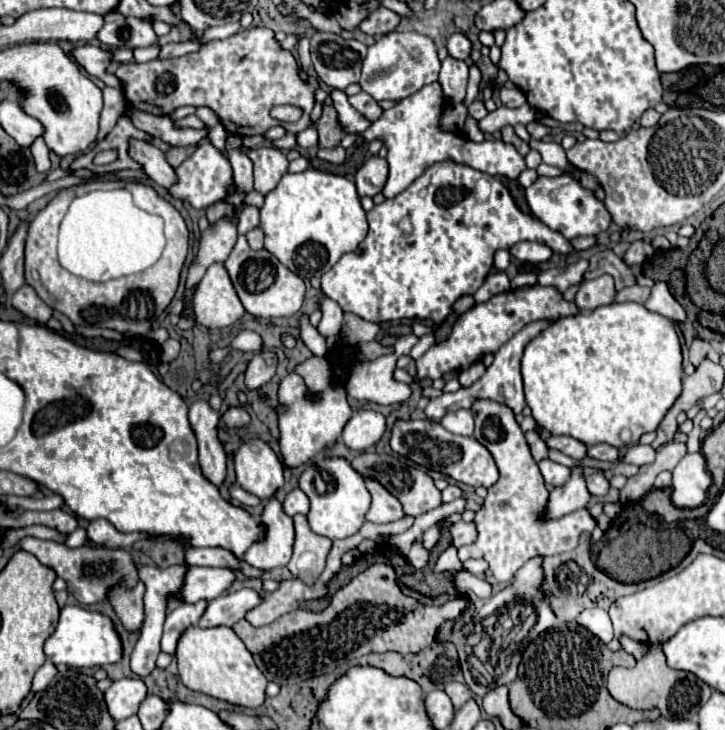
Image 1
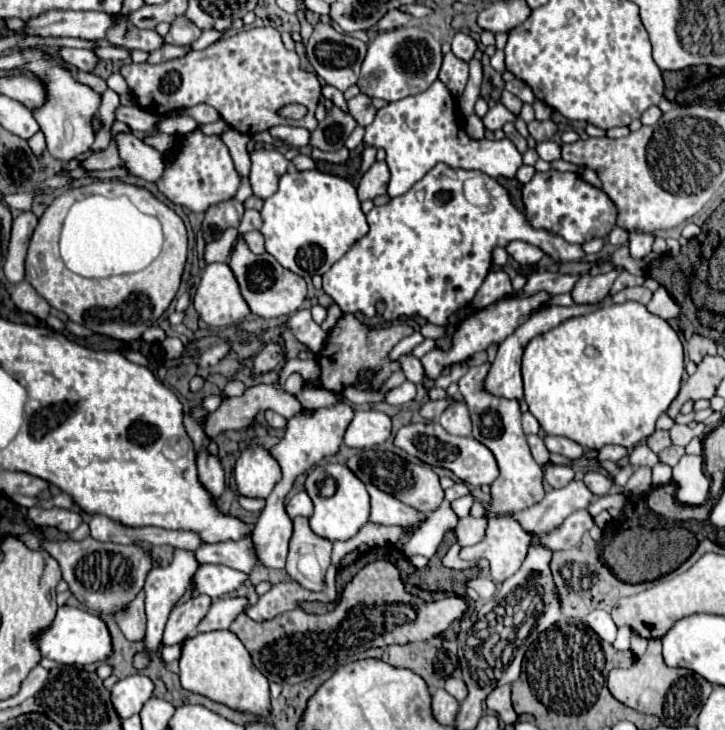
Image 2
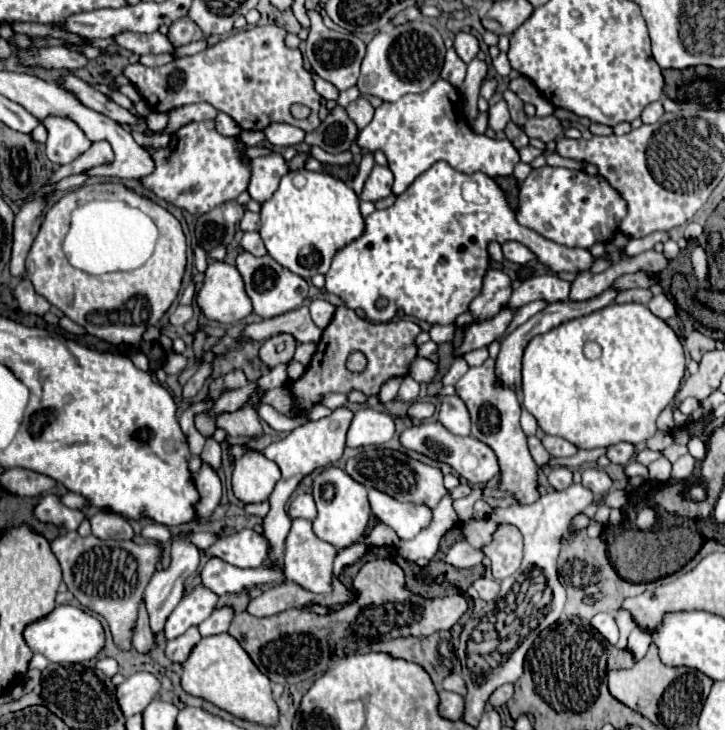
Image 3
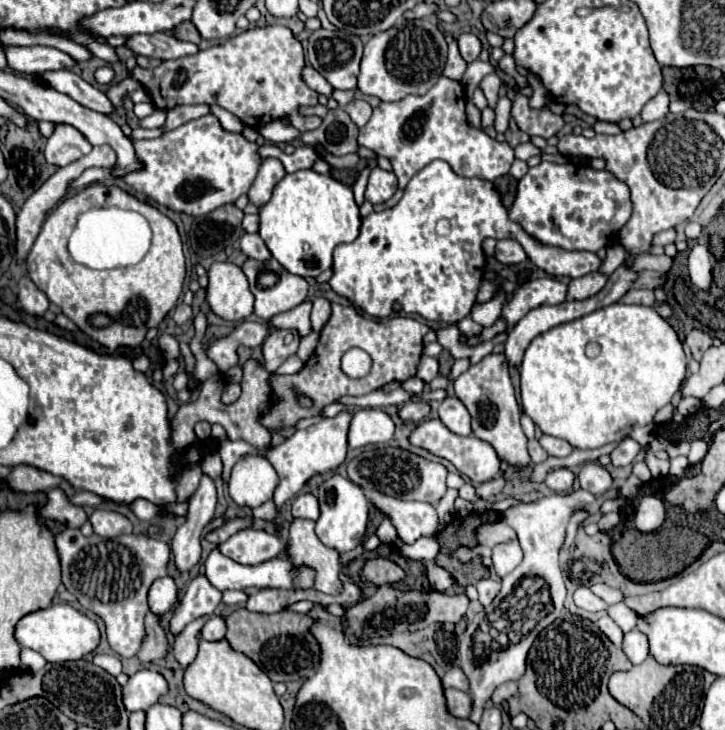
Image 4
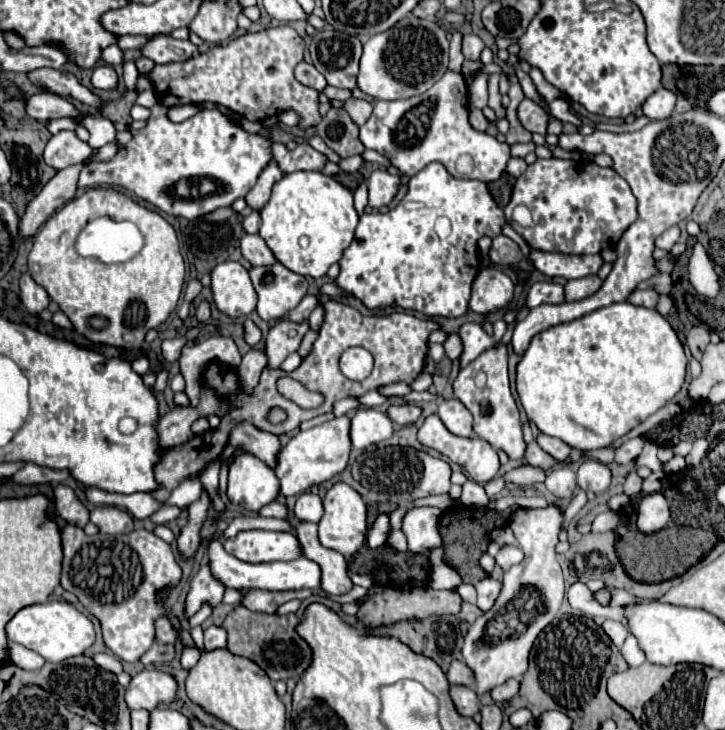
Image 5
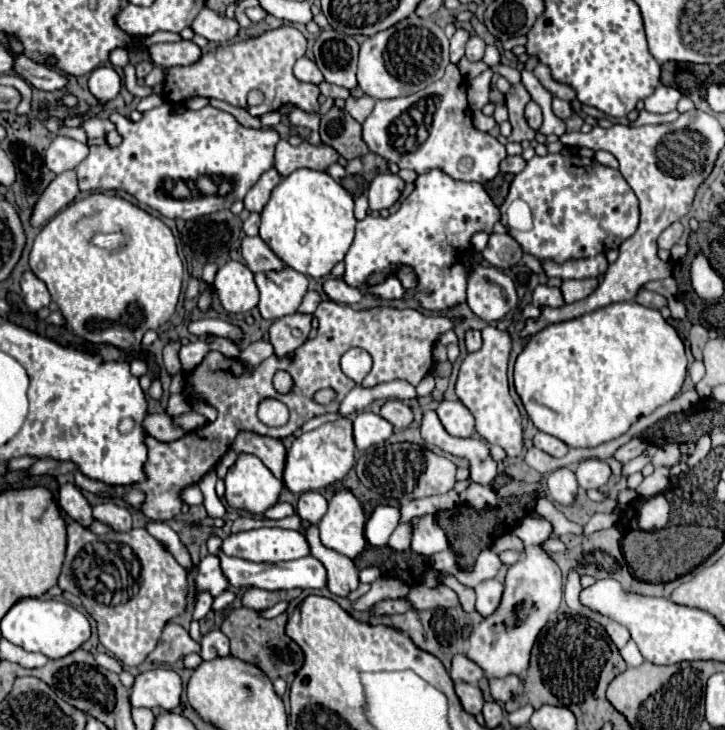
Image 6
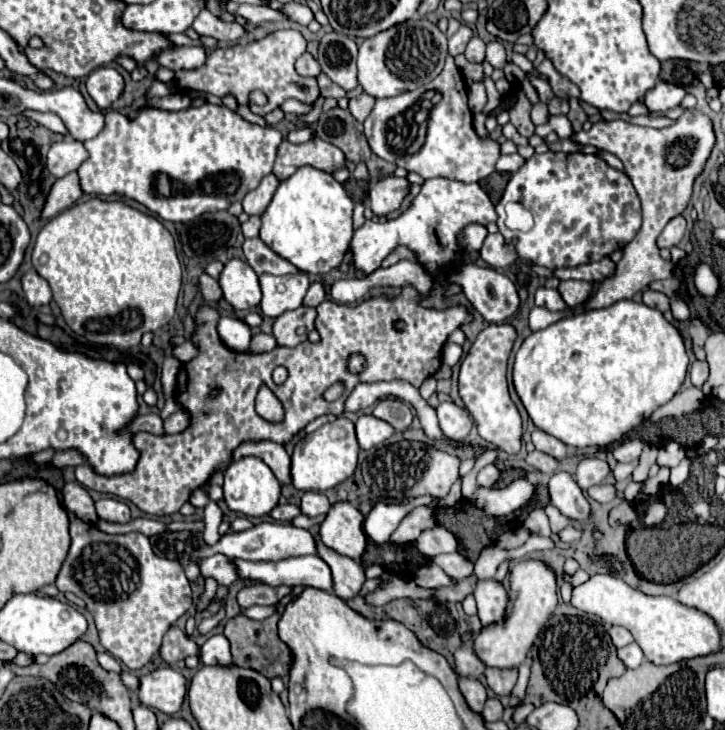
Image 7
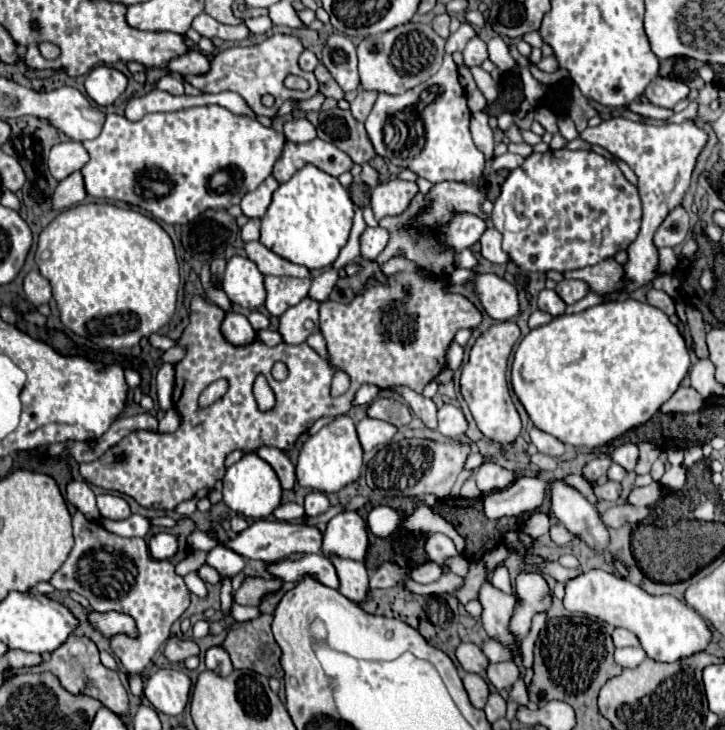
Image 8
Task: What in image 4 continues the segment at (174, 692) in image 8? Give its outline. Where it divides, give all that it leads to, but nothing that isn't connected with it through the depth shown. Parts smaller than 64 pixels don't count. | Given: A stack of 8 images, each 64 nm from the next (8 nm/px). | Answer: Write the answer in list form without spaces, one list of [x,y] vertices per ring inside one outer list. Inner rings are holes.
[[[140,670],[134,676],[130,676],[122,692],[124,692],[122,700],[128,712],[148,710],[160,700],[160,696],[168,694],[168,682],[160,672]]]

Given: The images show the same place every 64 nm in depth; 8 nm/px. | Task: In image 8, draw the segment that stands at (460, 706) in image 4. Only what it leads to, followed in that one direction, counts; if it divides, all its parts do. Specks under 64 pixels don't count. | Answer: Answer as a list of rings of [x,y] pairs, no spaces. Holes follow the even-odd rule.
[[[470,672],[464,674],[462,682],[464,682],[464,688],[466,688],[468,696],[470,696],[470,702],[472,702],[476,708],[484,708],[484,704],[486,704],[486,700],[488,700],[488,694],[490,694],[488,682],[486,682],[480,674],[470,674]]]

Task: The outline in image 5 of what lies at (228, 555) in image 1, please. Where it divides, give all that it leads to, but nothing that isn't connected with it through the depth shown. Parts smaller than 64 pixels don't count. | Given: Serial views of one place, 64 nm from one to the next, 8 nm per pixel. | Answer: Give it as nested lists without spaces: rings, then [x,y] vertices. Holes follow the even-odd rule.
[[[248,530],[238,532],[224,542],[224,550],[244,562],[272,562],[272,560],[296,560],[302,556],[302,546],[292,532],[268,532]]]

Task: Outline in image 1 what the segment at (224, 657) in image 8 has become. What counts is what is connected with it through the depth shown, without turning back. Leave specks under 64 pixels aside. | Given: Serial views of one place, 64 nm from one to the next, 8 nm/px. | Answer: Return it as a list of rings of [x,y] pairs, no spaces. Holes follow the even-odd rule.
[[[242,588],[238,592],[226,592],[220,598],[208,602],[204,616],[200,618],[200,628],[214,628],[214,626],[234,626],[236,620],[244,618],[248,610],[260,604],[260,596],[250,590]]]

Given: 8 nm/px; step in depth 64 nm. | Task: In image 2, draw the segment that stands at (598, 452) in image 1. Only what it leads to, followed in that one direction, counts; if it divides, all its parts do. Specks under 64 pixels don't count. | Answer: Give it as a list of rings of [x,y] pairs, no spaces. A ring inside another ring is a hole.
[[[604,446],[598,454],[600,460],[612,460],[612,462],[620,462],[628,456],[628,448],[624,446]]]

